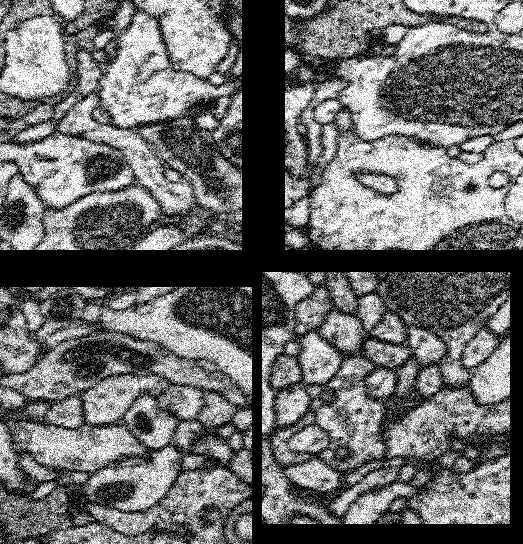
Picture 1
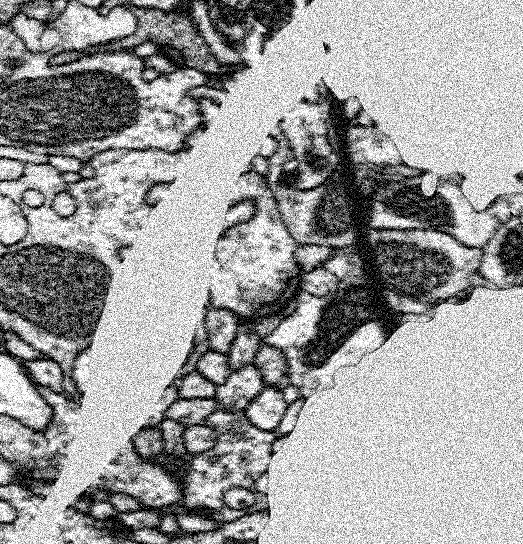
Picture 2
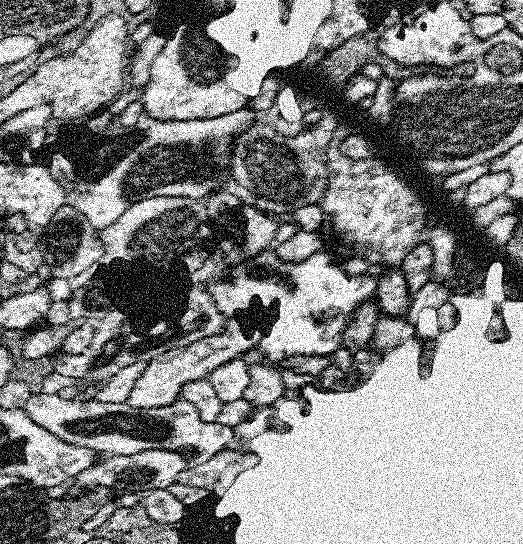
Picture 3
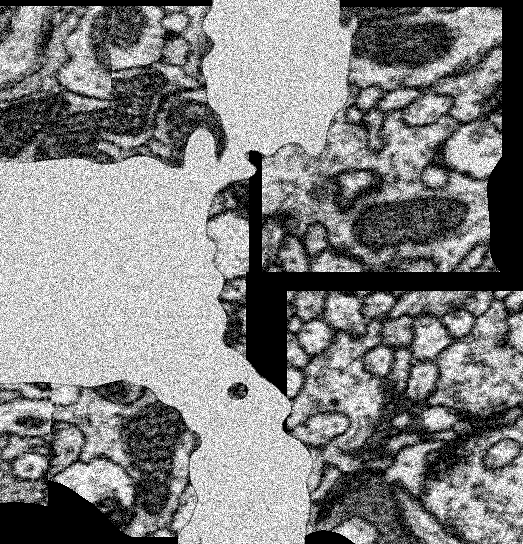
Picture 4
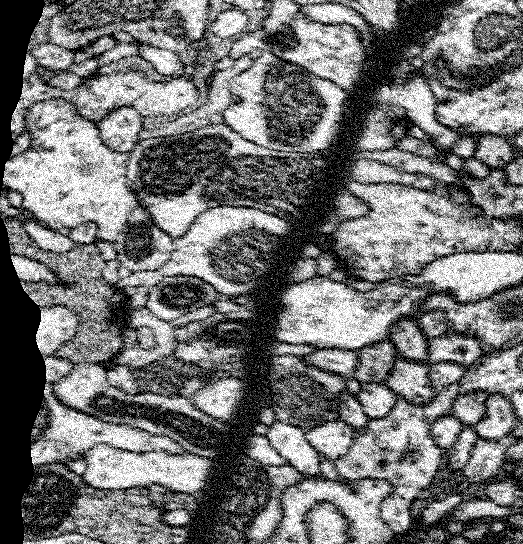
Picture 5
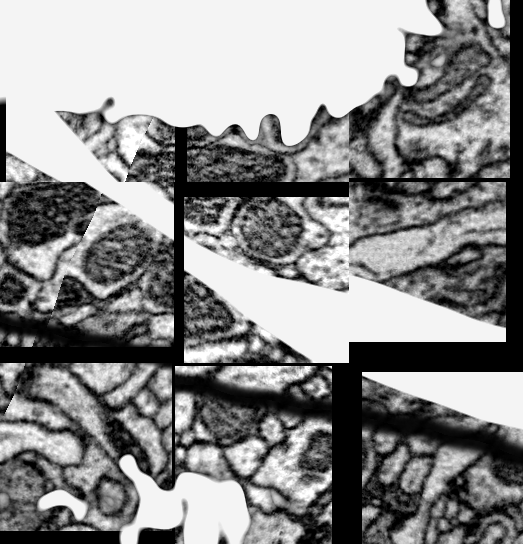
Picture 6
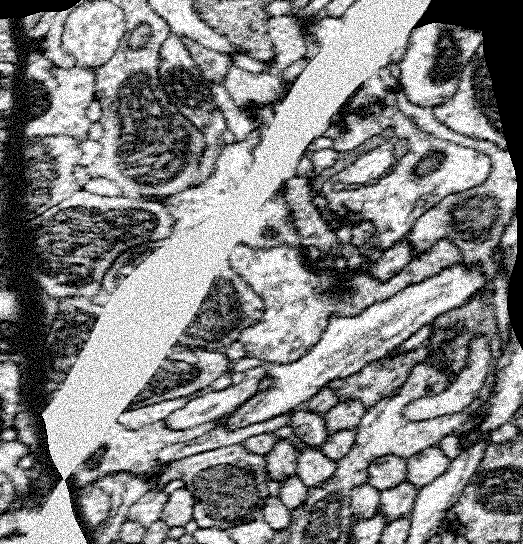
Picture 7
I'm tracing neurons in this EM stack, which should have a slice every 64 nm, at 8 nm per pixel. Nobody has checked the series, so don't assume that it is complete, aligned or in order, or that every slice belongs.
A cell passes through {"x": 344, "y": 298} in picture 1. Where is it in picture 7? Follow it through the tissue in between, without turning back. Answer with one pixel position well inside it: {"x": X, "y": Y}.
{"x": 311, "y": 428}

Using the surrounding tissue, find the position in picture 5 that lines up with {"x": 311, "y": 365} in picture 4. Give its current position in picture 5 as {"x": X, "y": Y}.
{"x": 366, "y": 421}

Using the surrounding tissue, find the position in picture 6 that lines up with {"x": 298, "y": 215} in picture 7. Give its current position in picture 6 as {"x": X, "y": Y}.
{"x": 365, "y": 149}

